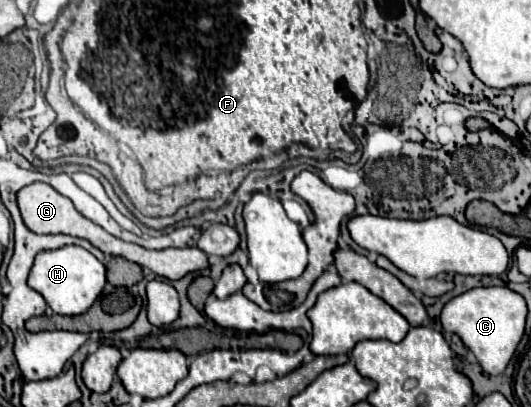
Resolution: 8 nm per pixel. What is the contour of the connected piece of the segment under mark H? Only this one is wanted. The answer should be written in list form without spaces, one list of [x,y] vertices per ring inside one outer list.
[[[66,245],[60,249],[40,251],[28,275],[28,285],[38,291],[50,309],[60,315],[80,315],[84,313],[98,297],[106,283],[104,265],[86,249],[78,245]]]

